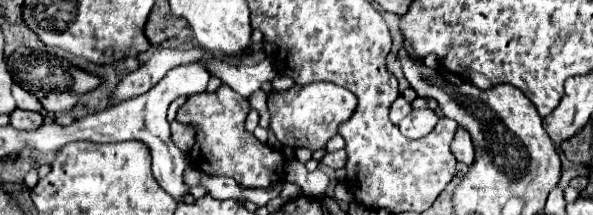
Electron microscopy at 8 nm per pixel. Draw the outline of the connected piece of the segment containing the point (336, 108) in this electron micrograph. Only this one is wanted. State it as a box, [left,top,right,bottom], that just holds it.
[268,82,358,150]

